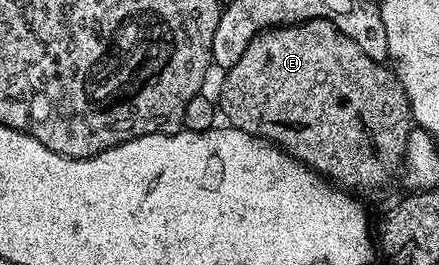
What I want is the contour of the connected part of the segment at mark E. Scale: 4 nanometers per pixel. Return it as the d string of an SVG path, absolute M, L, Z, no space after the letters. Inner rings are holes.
M306 20L300 24L282 24L280 28L266 28L259 32L245 46L245 54L237 58L237 62L232 68L226 69L223 80L223 89L217 95L217 108L228 125L239 128L243 132L248 132L250 136L258 136L259 139L274 142L278 147L284 149L288 156L304 164L312 172L318 172L320 176L326 178L330 183L344 189L359 192L371 192L374 188L383 188L395 175L400 175L405 164L407 155L407 139L413 131L413 121L411 119L411 104L407 101L407 94L403 90L403 84L399 77L384 61L369 58L357 42L351 38L345 38L337 26L333 26L331 20Z

